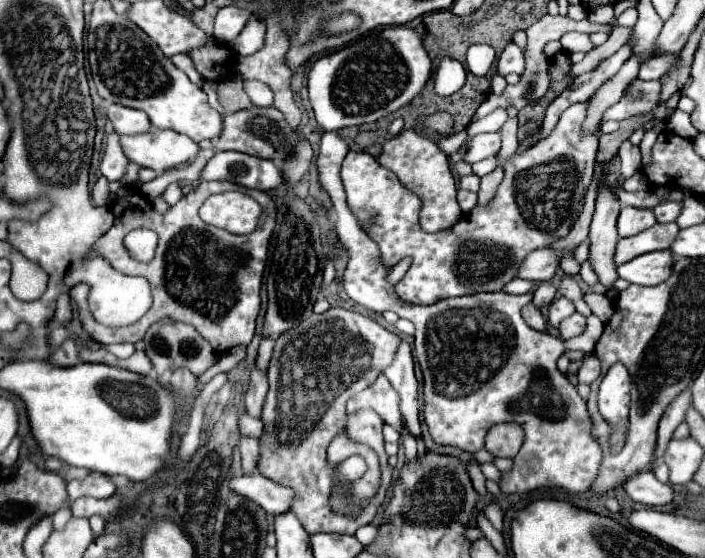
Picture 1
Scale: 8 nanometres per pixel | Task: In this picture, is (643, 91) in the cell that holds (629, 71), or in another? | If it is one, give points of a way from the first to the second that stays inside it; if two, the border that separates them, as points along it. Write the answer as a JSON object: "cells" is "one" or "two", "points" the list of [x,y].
{"cells":"two","points":[[602,122],[604,112],[622,99],[624,92],[638,77]]}

